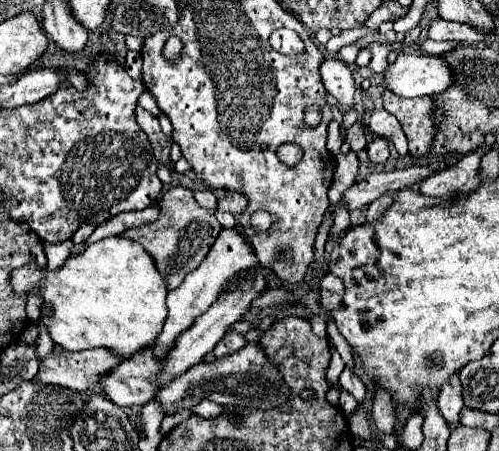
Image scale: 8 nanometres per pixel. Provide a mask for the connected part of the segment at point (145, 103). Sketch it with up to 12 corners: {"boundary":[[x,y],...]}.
{"boundary":[[146,90],[138,104],[154,116],[160,116],[154,96]]}

